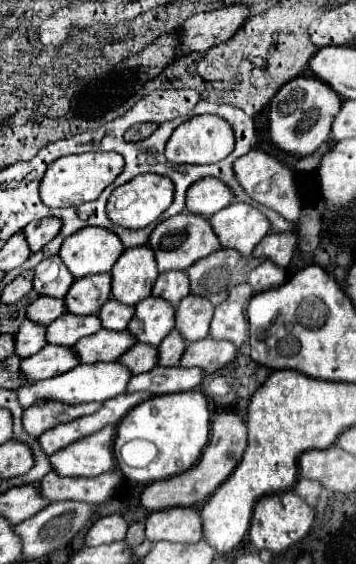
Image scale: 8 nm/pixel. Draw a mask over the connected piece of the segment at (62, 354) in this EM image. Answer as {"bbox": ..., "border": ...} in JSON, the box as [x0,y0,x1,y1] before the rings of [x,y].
{"bbox":[22,343,80,383],"border":[[[48,343],[36,355],[22,359],[22,373],[26,375],[28,383],[34,383],[34,381],[42,381],[42,379],[50,379],[60,373],[66,373],[78,363],[80,359],[76,357],[74,347]]]}

